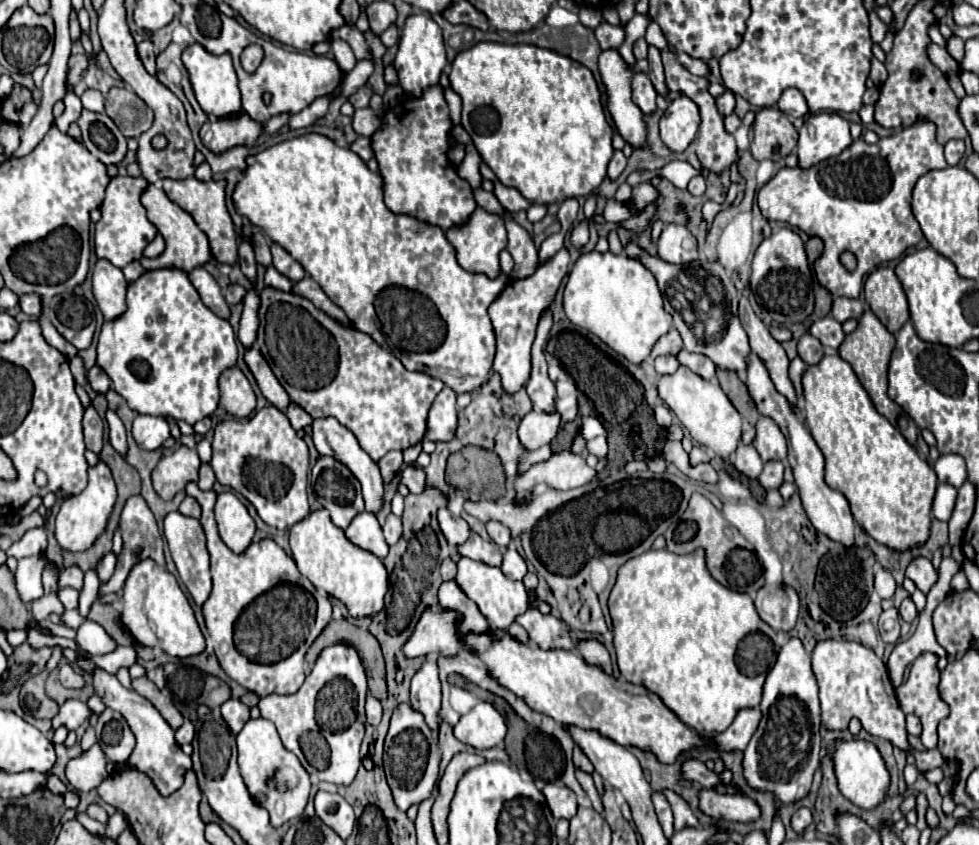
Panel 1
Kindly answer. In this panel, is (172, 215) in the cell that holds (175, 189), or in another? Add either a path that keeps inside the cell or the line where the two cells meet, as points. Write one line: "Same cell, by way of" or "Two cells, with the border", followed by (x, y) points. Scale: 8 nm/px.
Two cells, with the border (161, 188), (169, 197), (169, 200), (180, 206), (187, 214), (190, 214), (197, 223), (197, 226), (205, 232), (211, 245), (214, 261)

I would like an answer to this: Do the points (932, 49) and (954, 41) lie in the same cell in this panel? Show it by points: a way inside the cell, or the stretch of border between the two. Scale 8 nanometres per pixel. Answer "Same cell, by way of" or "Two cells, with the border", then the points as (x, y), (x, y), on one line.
Two cells, with the border (944, 48), (947, 49), (949, 56), (951, 56), (951, 58), (955, 60), (956, 65), (960, 67)

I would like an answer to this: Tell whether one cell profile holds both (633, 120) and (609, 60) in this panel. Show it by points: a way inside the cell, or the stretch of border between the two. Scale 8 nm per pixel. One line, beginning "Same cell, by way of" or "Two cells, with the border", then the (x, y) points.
Same cell, by way of (619, 90)

